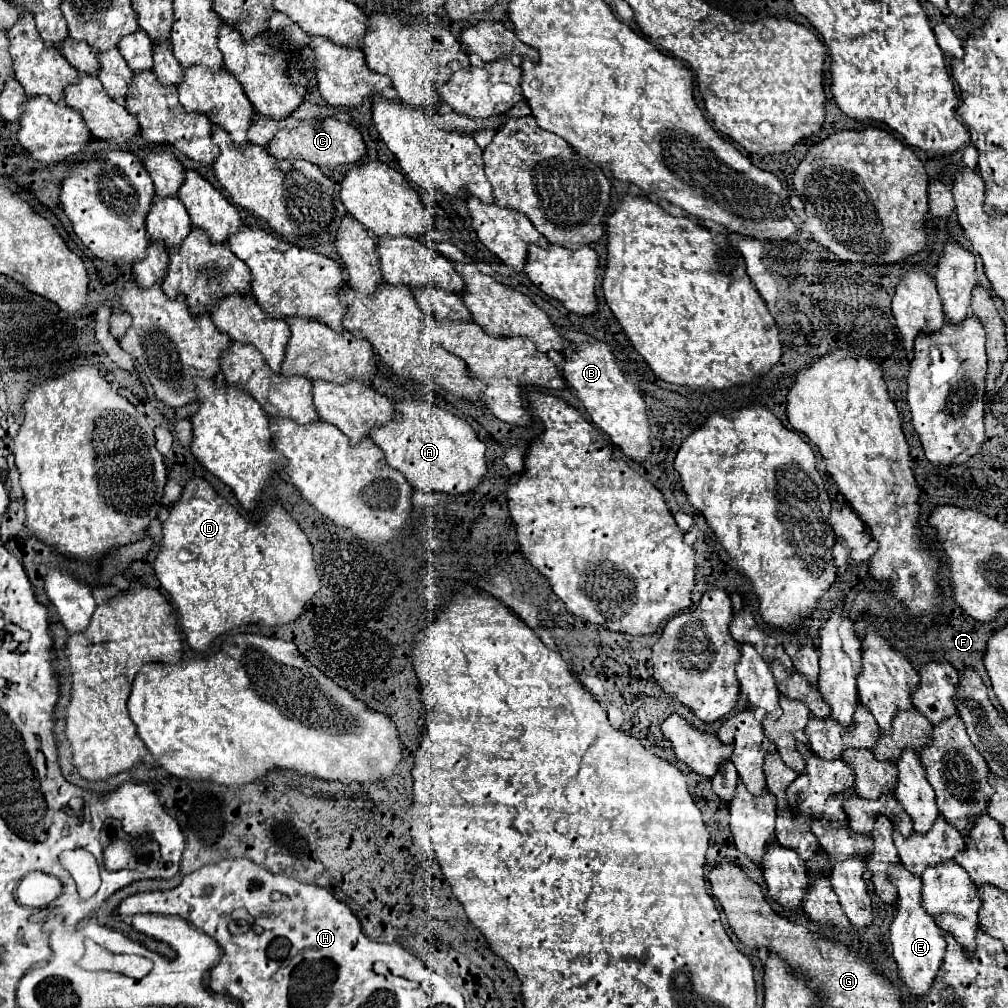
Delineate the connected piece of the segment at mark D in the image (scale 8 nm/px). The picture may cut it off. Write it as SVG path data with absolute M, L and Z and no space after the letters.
M191 479L181 499L169 509L169 519L163 523L163 549L155 559L155 573L173 601L187 643L197 653L205 653L211 641L241 625L275 627L297 621L311 597L321 589L313 545L277 501L267 505L261 521L243 519L205 479Z

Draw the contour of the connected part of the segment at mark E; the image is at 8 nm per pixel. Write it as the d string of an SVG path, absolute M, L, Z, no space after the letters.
M901 863L891 865L889 879L897 887L897 913L891 923L891 945L893 945L893 959L899 969L901 981L907 985L909 993L917 999L923 999L929 995L929 989L939 973L939 967L945 957L945 939L941 935L941 929L935 927L935 921L925 909L921 907L921 879L911 875Z

